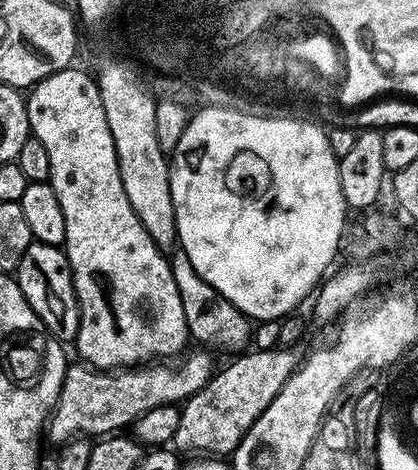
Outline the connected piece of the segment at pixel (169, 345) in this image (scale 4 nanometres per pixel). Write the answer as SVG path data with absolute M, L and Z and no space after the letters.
M76 69L60 70L31 87L26 98L28 129L31 137L42 140L46 153L50 155L48 181L52 183L54 192L58 192L58 204L62 204L62 216L66 219L62 249L70 260L80 309L74 349L84 357L81 359L87 365L115 372L121 368L171 359L185 349L184 345L189 345L190 339L186 316L182 312L182 296L178 296L178 288L174 284L171 261L165 251L150 240L150 232L146 232L146 228L142 228L142 220L134 216L126 188L122 188L114 136L110 136L106 108L102 108L100 83L93 75L91 78L86 71Z

